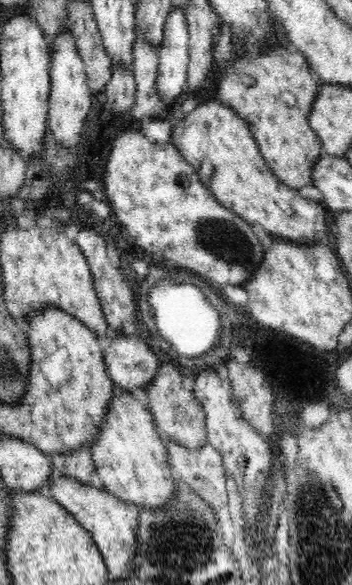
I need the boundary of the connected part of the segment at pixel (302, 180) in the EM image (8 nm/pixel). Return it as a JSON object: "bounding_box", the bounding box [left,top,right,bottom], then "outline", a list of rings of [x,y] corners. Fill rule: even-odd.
{"bounding_box":[217,43,323,190],"outline":[[[278,43],[257,54],[246,51],[239,58],[234,56],[231,64],[221,68],[219,76],[221,78],[217,80],[217,99],[223,105],[232,108],[249,123],[249,128],[259,145],[263,159],[275,176],[292,189],[299,190],[307,185],[314,186],[313,166],[323,150],[318,136],[310,127],[308,118],[313,102],[317,98],[317,92],[319,92],[320,81],[311,71],[305,57],[286,43]]]}

